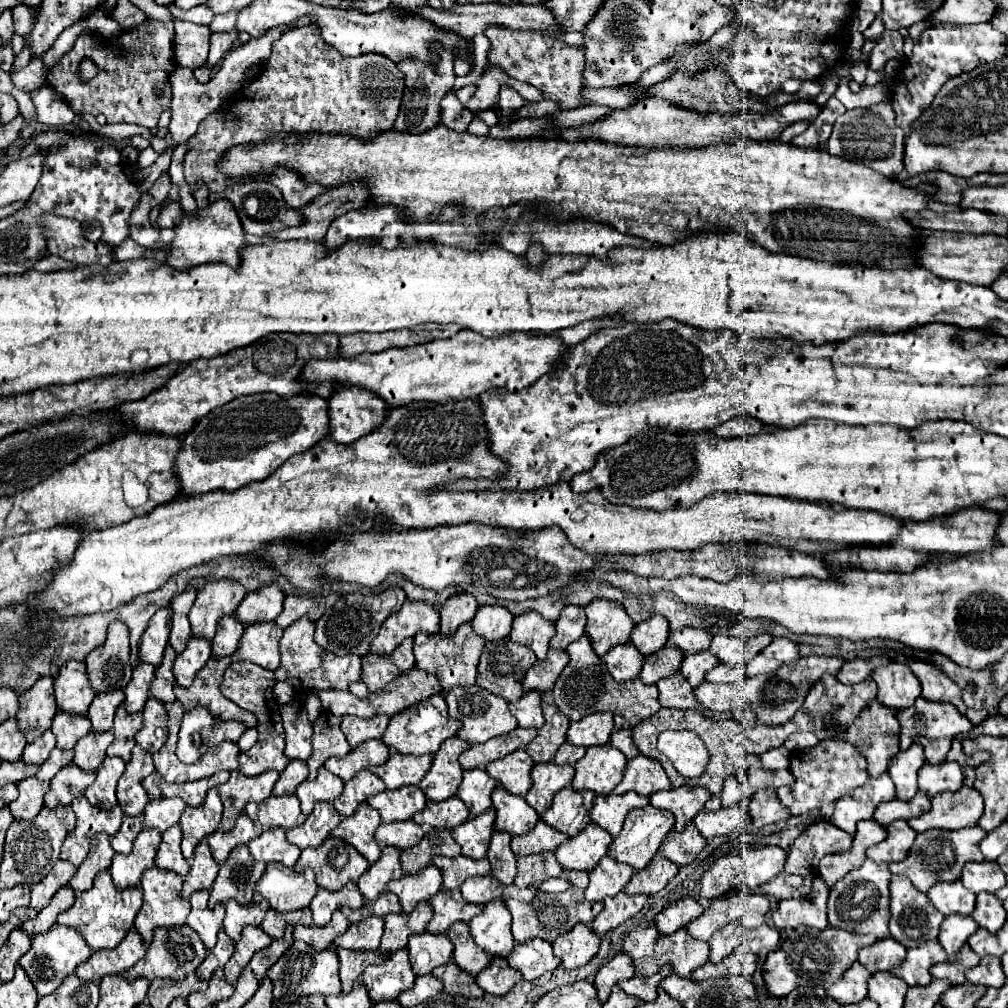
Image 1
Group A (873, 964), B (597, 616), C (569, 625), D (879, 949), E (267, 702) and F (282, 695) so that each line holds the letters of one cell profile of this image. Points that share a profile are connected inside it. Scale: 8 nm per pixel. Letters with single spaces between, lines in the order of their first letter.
A D
B
C
E
F

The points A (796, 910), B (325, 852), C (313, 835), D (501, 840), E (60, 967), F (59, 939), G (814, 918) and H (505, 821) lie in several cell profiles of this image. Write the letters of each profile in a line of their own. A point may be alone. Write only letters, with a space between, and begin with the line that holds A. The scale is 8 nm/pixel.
A G
B
C
D
E F
H

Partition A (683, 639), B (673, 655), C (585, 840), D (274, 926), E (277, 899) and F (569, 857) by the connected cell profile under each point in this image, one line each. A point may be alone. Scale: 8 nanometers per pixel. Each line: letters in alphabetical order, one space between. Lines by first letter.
A
B
C F
D
E

